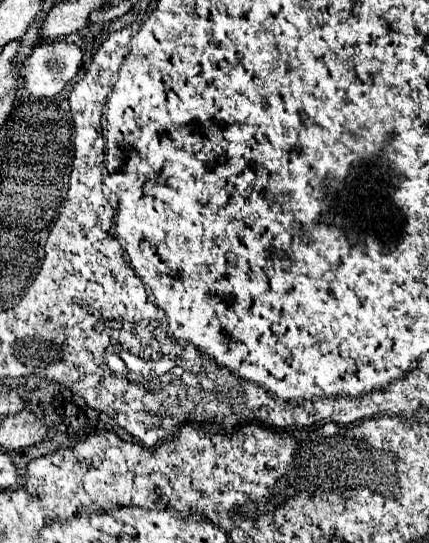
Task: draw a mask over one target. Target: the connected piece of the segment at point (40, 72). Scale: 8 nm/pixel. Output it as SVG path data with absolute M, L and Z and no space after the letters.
M45 41L45 43L37 45L33 49L33 53L21 63L19 79L23 81L23 87L29 95L33 95L33 97L53 97L61 89L65 89L65 85L75 77L75 73L79 71L81 59L83 59L83 53L77 45L67 43L67 41Z

